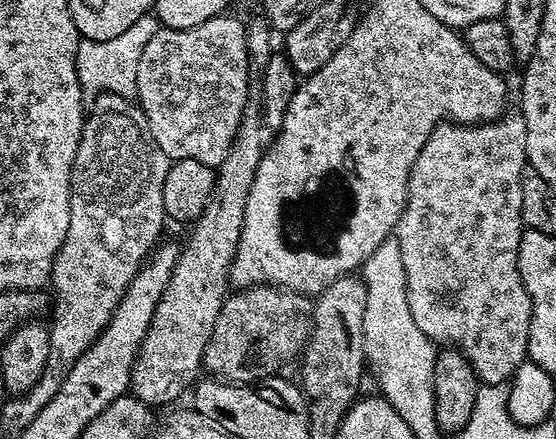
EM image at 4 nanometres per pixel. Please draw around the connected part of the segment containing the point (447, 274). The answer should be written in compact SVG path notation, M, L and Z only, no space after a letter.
M517 110L506 111L504 116L484 124L455 124L452 122L438 124L431 138L427 138L423 150L419 150L415 158L415 166L411 166L405 209L395 229L395 238L403 254L407 306L411 306L411 318L415 318L415 326L419 326L419 330L423 330L423 334L427 334L427 338L433 341L434 345L452 346L465 355L482 385L505 384L511 381L514 374L517 373L517 367L526 363L529 354L529 331L531 330L533 303L523 286L523 278L519 274L517 265L517 251L522 234L522 229L519 227L519 214L523 210L523 190L519 181L523 170L527 167L526 150L527 126L523 122L520 111Z

